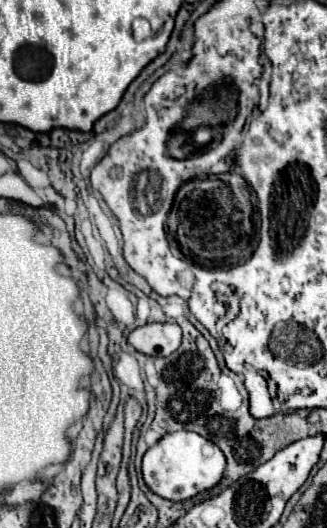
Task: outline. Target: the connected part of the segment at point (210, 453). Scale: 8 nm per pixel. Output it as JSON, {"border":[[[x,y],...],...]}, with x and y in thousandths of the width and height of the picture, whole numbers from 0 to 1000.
{"border":[[[532,816],[502,824],[471,847],[440,858],[434,903],[459,930],[477,938],[520,949],[563,949],[654,922],[679,907],[685,884],[685,858],[648,835],[593,816]]]}

